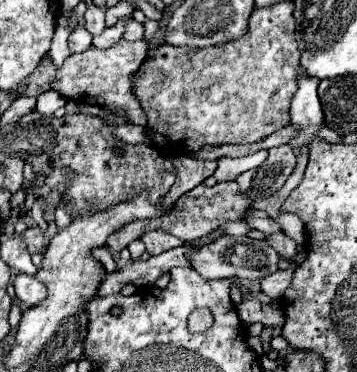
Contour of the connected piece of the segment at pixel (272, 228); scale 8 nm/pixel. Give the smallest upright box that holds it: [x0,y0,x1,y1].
[247,217,282,235]

